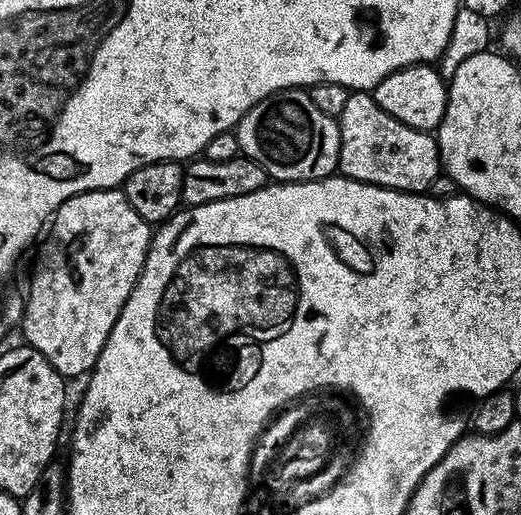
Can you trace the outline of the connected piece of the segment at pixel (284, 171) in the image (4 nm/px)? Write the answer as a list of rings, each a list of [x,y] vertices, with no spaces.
[[[286,88],[257,102],[238,122],[237,135],[242,155],[257,162],[275,182],[324,180],[339,167],[339,121],[321,114],[313,106],[310,91]]]

